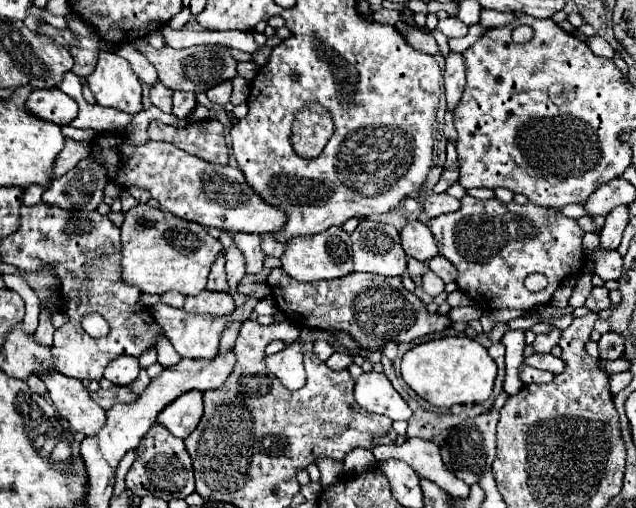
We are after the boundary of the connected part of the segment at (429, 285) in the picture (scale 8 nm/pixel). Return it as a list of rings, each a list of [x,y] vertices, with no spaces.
[[[427,271],[427,273],[423,275],[423,283],[421,283],[421,287],[425,289],[425,293],[429,293],[431,297],[435,297],[435,295],[439,295],[439,293],[443,291],[445,283],[443,283],[435,273]]]

